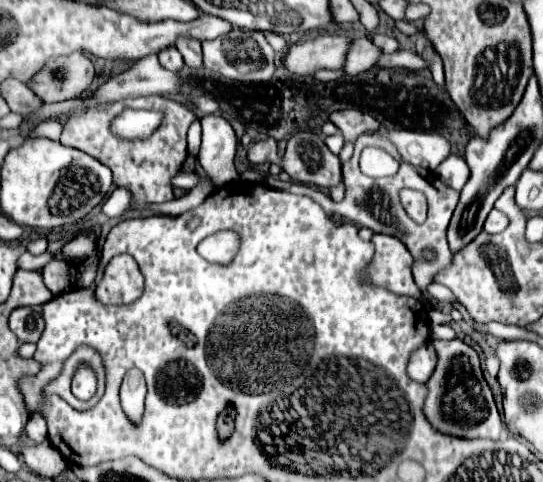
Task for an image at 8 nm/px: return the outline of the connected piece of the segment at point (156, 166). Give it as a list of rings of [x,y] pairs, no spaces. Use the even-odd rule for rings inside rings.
[[[142,96],[136,100],[124,100],[122,104],[108,103],[102,104],[94,110],[88,110],[84,114],[74,114],[66,120],[64,132],[60,142],[78,150],[84,150],[86,154],[94,156],[100,160],[104,166],[108,166],[114,174],[114,184],[130,190],[132,194],[132,208],[134,210],[144,210],[150,204],[160,204],[170,200],[172,194],[172,178],[180,172],[188,150],[186,150],[186,132],[190,124],[196,120],[196,112],[180,102],[174,102],[164,96]],[[126,108],[152,108],[160,110],[164,114],[164,122],[146,140],[120,140],[113,136],[108,126],[112,119],[122,113]]]

